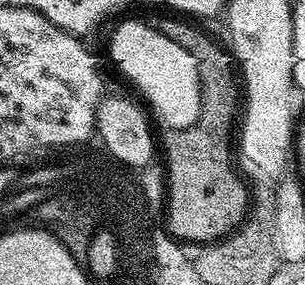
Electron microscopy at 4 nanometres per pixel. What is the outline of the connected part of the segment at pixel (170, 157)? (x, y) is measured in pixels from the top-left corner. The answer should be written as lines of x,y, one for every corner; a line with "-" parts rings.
170,16
174,18
162,18
160,20
157,19
156,25
158,27
158,31
162,33
164,36
168,36
168,40
176,40
176,44
180,44
180,48
184,48
184,52
188,52
192,56
192,60
196,60
198,62
198,75
200,76
200,92
202,93
202,111
200,112
200,116
197,120
193,122
188,128
184,128
183,130
170,130
167,133
167,138
163,140
161,139
160,146
166,149
166,174
164,173
164,186
168,191
168,197
164,202
164,222
168,227
169,233
173,235
175,239
181,240
186,244
201,244
204,242
217,242
226,237
227,234
234,233
235,230
238,229
239,226
242,225
244,219
248,214
248,186
246,190
247,183
244,181
243,175
239,173
236,169
236,158
232,153
230,155
230,133
235,133
236,130
236,120
234,124
234,117
236,119
240,114
240,78
236,73
235,63
232,61
231,55
227,53
225,50
222,51
220,47
217,46
216,43
213,42
212,39
209,38
208,35
205,34
202,30
197,30
196,27
193,26
195,23
190,20
183,20
178,16

